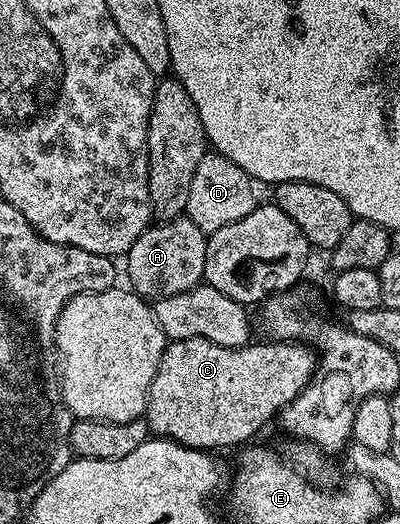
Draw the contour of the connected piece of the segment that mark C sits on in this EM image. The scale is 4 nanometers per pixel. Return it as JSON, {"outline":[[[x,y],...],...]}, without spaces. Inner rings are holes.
{"outline":[[[203,337],[170,341],[160,359],[160,367],[152,379],[146,400],[144,420],[155,438],[175,441],[190,449],[218,451],[229,445],[247,444],[269,421],[273,422],[282,408],[314,378],[320,361],[313,349],[301,343],[267,340],[267,345],[251,343],[239,349],[220,347]]]}

